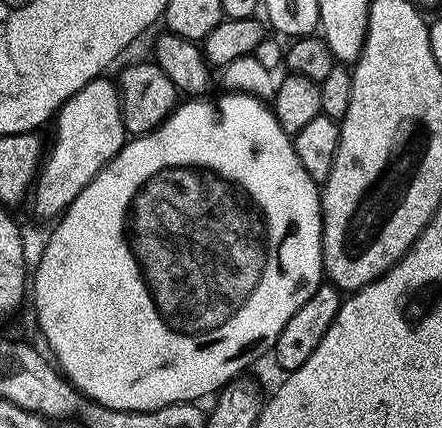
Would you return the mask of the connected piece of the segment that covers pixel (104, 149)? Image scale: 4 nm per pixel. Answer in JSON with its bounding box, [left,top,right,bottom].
[31,76,127,219]

